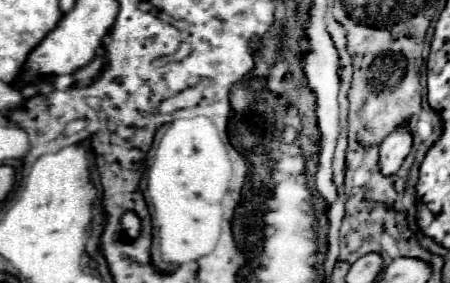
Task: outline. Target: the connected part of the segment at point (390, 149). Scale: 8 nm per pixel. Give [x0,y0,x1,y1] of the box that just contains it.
[379,124,411,176]

